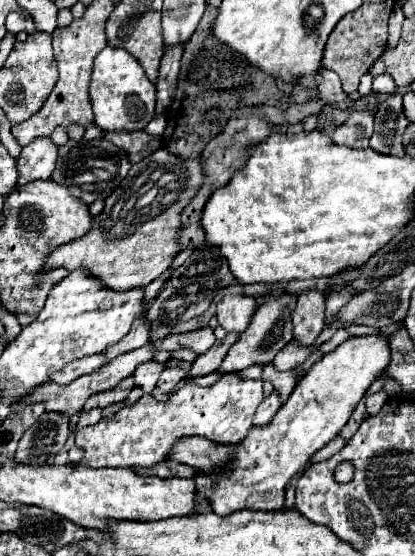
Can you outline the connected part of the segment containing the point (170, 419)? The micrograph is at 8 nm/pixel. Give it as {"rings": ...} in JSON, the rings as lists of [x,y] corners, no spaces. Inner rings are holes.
{"rings":[[[234,372],[224,374],[208,388],[184,382],[168,402],[142,396],[114,418],[102,418],[98,424],[78,430],[76,446],[84,448],[80,464],[90,468],[152,468],[168,460],[174,444],[188,436],[202,436],[218,444],[238,444],[252,428],[254,414],[264,398],[261,379],[242,378]]]}

